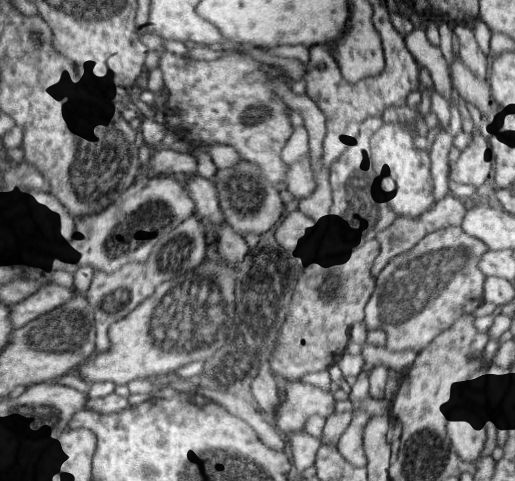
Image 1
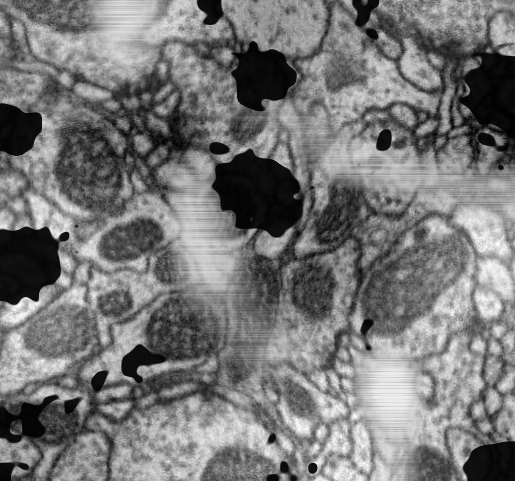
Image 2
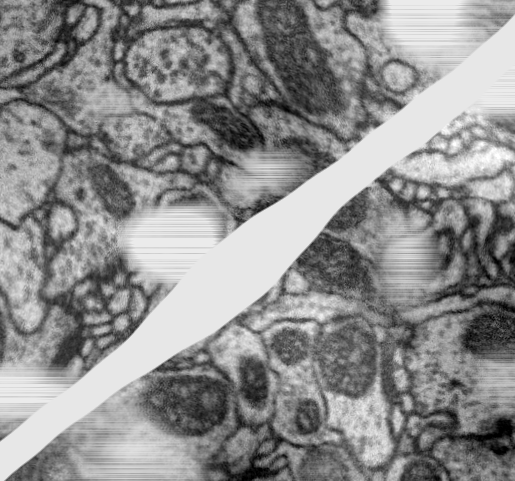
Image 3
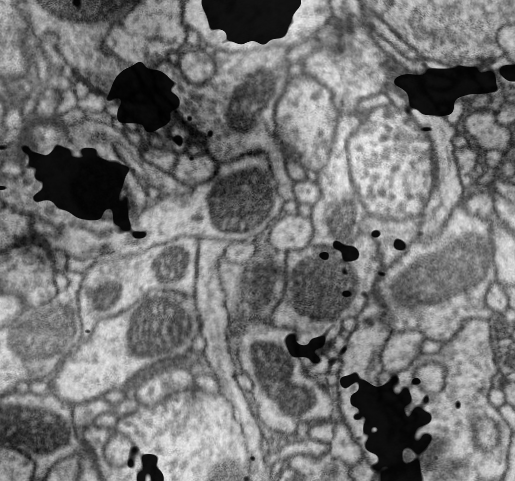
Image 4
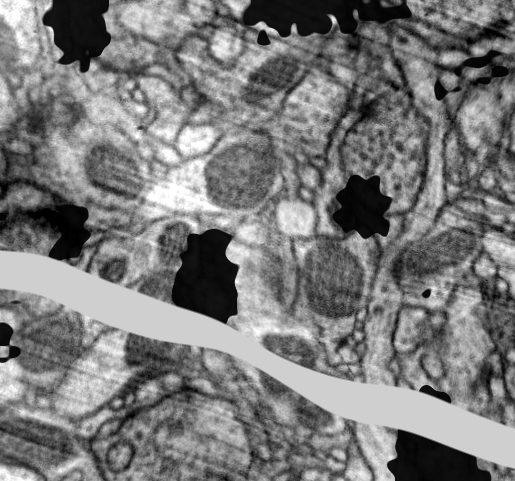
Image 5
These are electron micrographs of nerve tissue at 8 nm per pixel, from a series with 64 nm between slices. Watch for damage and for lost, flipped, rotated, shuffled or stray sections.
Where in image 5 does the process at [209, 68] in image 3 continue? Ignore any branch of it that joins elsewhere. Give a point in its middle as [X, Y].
[384, 161]

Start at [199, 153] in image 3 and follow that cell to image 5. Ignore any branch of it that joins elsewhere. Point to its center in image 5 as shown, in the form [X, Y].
[311, 177]

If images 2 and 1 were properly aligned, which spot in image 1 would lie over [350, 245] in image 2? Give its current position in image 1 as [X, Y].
[369, 245]

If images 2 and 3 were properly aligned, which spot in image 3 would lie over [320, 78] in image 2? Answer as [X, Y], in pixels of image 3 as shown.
[86, 118]

